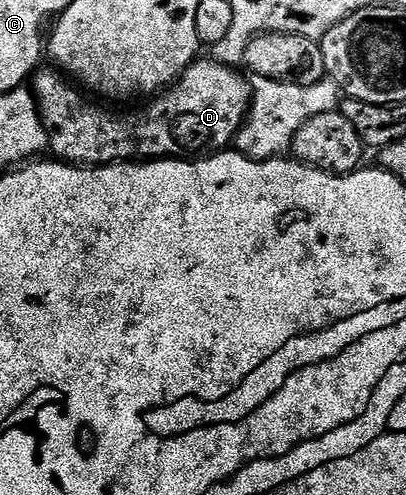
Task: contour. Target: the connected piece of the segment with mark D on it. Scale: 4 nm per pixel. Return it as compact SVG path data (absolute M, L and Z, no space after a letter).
M215 58L197 59L175 84L149 103L153 104L149 106L145 116L115 116L114 113L91 104L84 100L85 93L75 83L69 82L52 66L41 67L31 77L30 91L36 97L51 155L63 163L99 166L136 162L141 158L203 158L214 152L225 151L235 141L238 130L244 124L250 103L250 84L247 79L244 81L240 74L237 69L218 63Z

